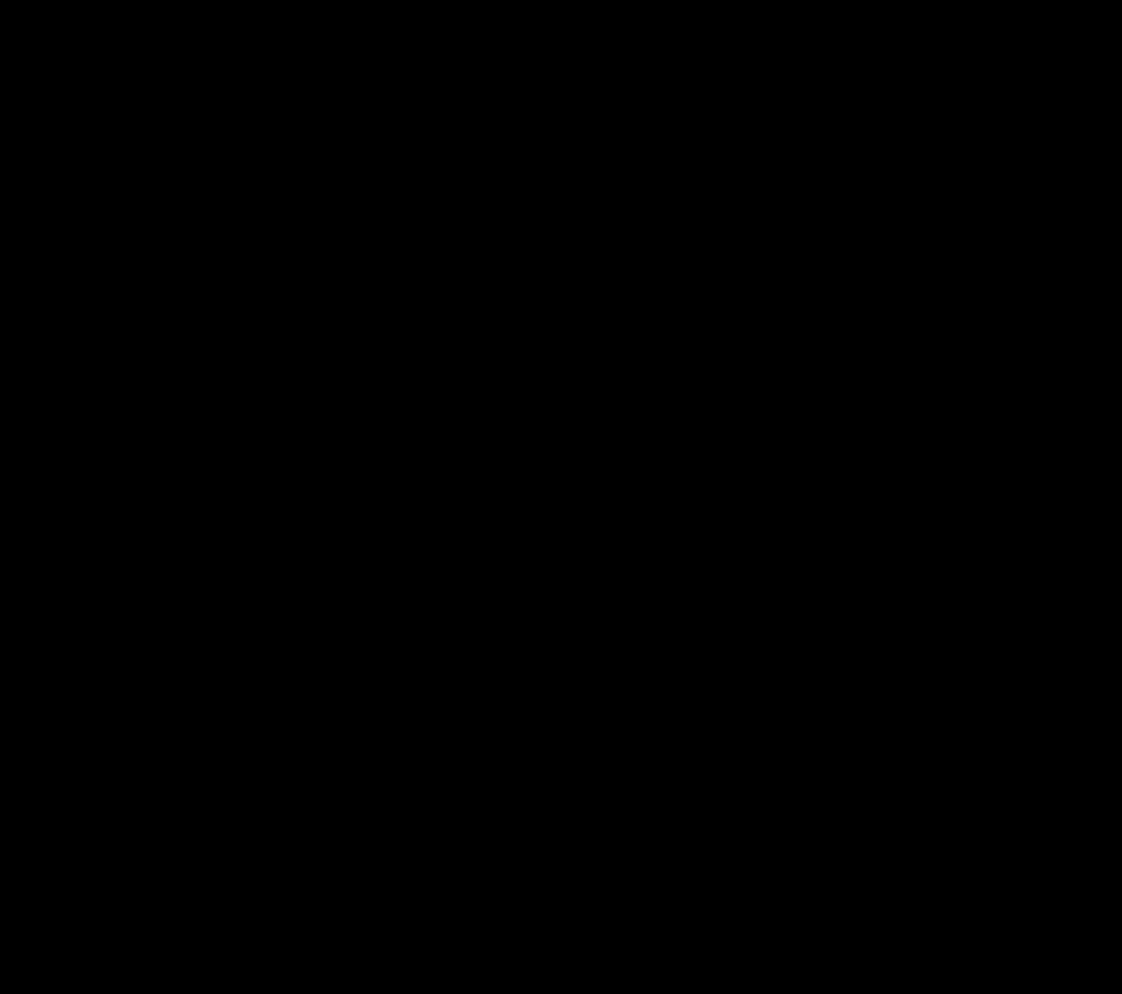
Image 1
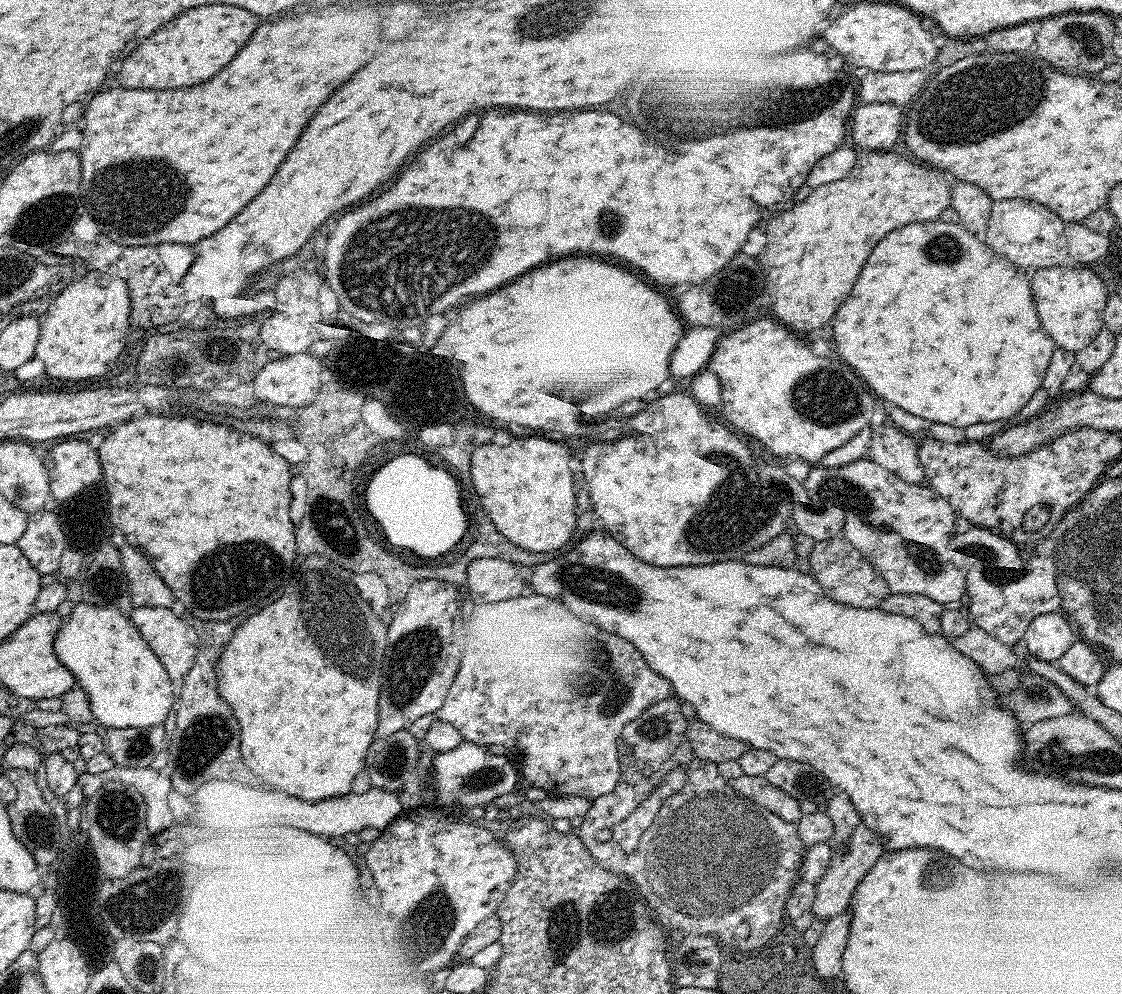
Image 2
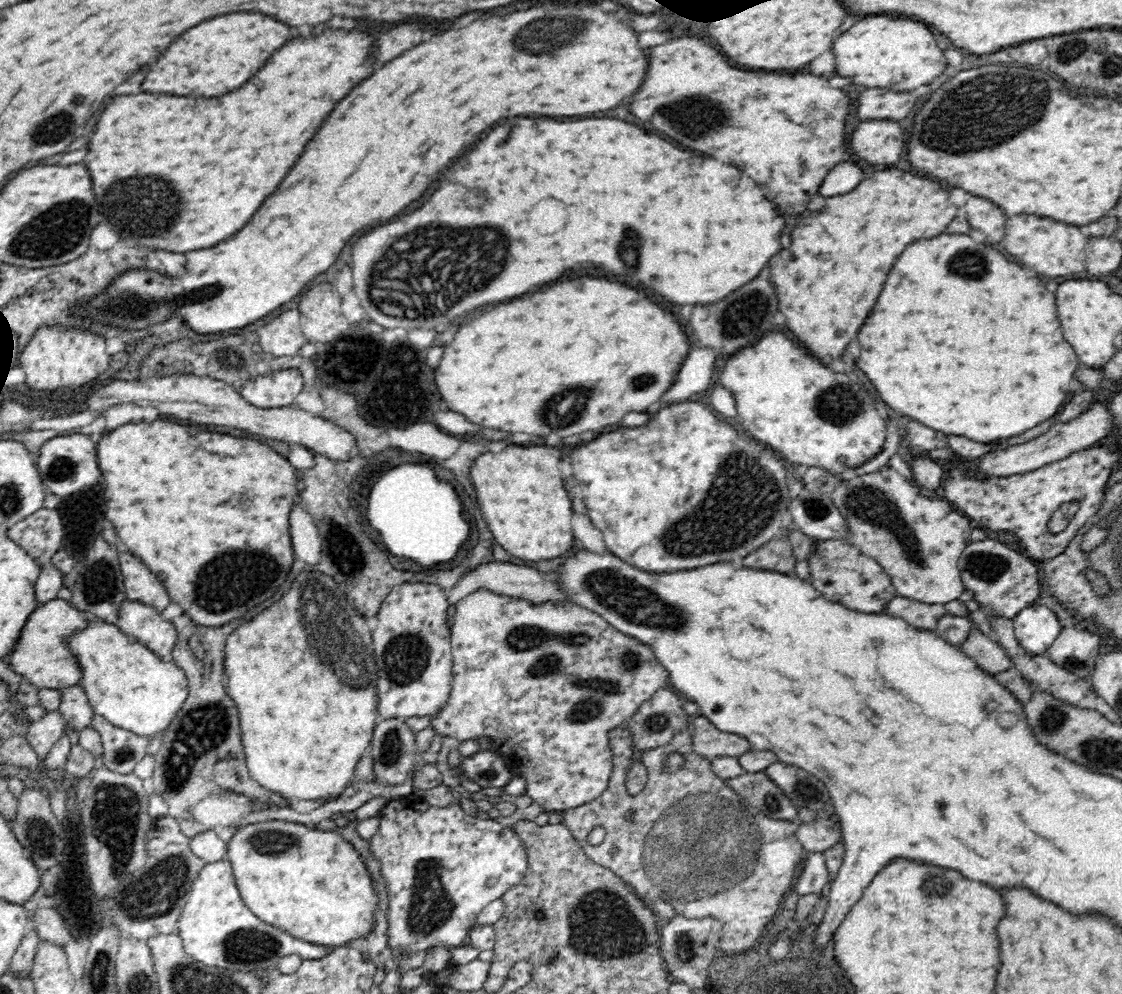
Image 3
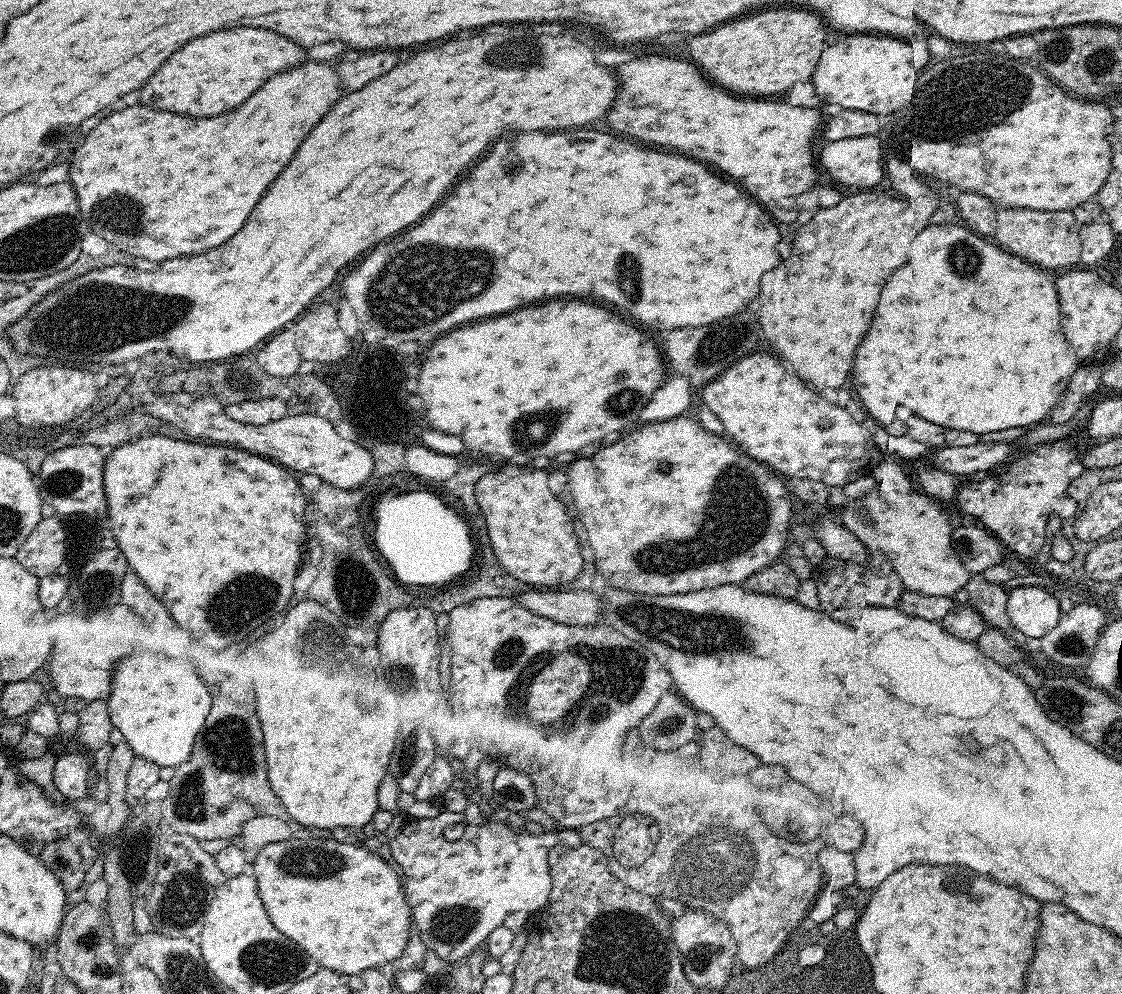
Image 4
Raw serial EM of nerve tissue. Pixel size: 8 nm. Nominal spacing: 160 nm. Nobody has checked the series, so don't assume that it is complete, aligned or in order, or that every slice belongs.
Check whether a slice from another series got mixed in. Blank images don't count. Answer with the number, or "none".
none

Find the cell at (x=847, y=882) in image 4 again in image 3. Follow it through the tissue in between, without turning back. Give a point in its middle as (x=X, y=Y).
(x=815, y=878)

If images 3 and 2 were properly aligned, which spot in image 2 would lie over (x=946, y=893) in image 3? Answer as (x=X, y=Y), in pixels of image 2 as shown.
(x=963, y=898)

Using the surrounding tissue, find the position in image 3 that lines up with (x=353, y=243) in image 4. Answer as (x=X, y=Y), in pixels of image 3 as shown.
(x=363, y=232)

